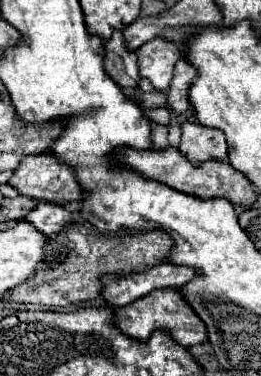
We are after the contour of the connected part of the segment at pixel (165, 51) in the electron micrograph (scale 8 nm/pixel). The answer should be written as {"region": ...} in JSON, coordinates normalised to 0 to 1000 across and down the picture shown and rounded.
{"region":[[[579,104],[525,130],[533,199],[571,210],[594,237],[640,237],[663,205],[670,162],[686,157],[686,130],[670,114],[632,104]]]}

